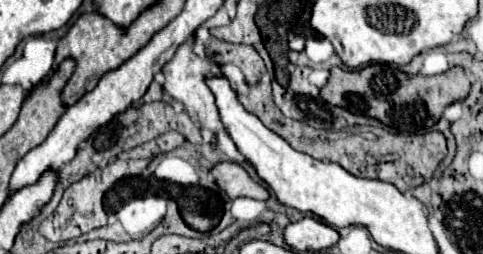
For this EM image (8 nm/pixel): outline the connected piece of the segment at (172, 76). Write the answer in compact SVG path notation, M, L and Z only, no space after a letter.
M190 39L190 41L186 41L184 45L180 45L178 51L176 51L176 55L172 57L172 61L168 61L168 63L164 65L164 69L162 69L162 75L164 75L164 79L166 79L166 83L164 83L166 91L164 91L164 93L166 93L166 97L180 101L180 103L184 105L186 113L198 117L198 121L202 123L202 127L210 129L212 133L216 133L218 129L224 131L222 123L220 123L220 117L218 117L218 109L216 109L216 105L214 105L214 95L212 95L212 91L208 89L208 85L204 83L206 77L216 75L216 71L212 69L214 63L212 63L210 59L206 59L206 57L194 55L194 53L192 53L192 43L194 43L194 41Z

